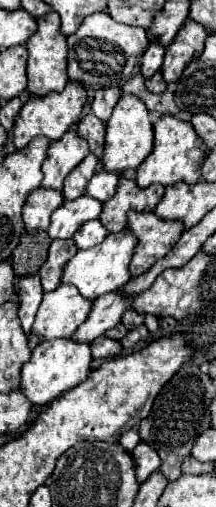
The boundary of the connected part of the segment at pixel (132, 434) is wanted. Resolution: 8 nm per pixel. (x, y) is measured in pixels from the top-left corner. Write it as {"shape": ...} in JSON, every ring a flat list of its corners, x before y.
{"shape":[[130,429,128,433,124,433,124,435,120,437,120,443,122,443,122,447,124,447,126,451,132,451,132,449,138,445,138,441,140,441,140,435,138,435,136,429]]}

